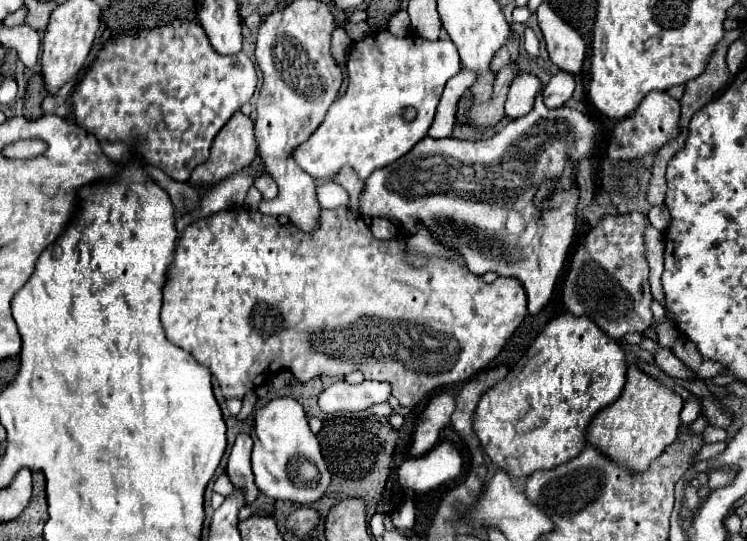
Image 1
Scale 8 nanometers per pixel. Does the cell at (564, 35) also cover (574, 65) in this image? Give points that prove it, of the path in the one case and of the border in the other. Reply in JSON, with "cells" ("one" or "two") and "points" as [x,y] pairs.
{"cells":"one","points":[[571,51]]}

